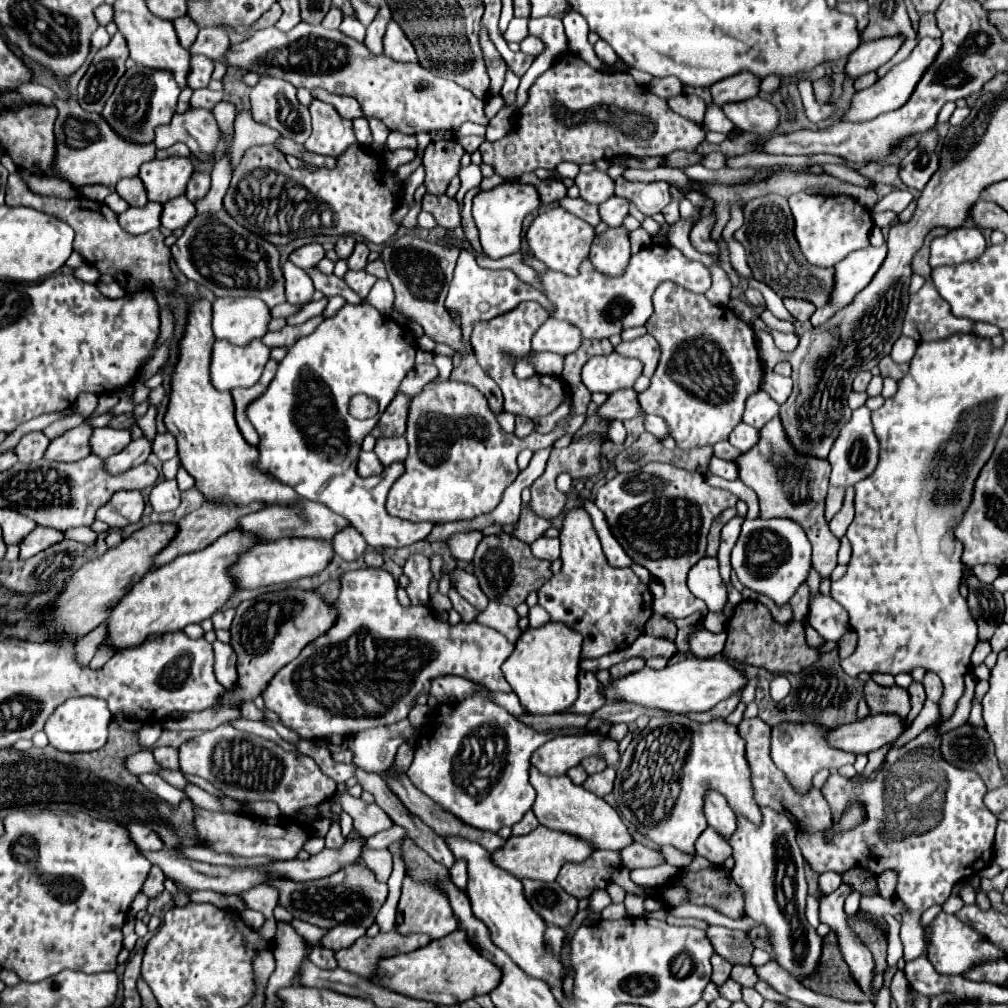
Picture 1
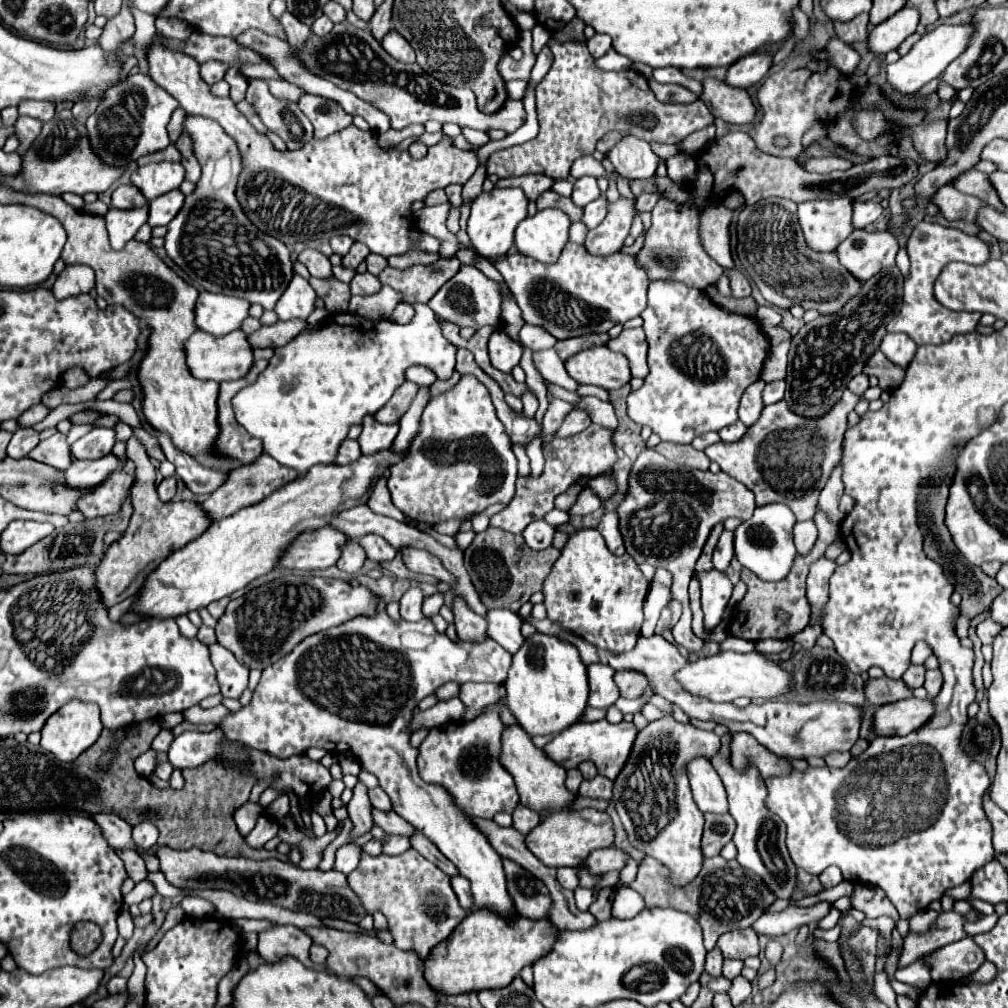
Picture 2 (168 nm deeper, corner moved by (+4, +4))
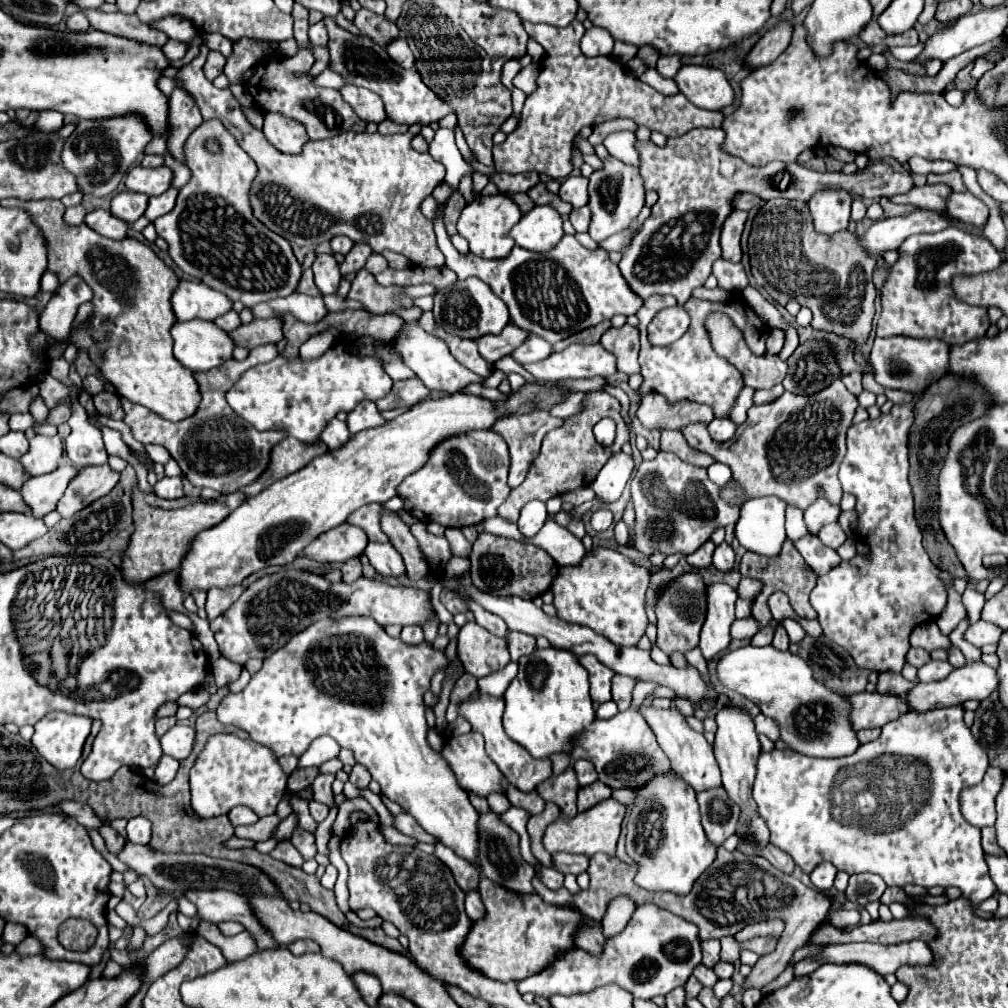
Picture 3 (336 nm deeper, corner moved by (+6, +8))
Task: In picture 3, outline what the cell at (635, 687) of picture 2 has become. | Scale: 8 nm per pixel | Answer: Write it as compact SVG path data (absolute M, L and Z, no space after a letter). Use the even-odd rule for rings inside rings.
M621 674L613 676L613 702L619 706L619 712L631 706L633 686L635 686L635 680L629 680L629 676L621 676Z

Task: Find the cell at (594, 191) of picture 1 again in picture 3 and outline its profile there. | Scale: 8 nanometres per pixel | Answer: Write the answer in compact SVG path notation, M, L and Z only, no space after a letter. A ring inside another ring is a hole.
M569 176L567 180L563 180L563 184L559 188L559 198L569 202L573 208L581 208L589 200L587 184L589 184L589 180L583 176Z

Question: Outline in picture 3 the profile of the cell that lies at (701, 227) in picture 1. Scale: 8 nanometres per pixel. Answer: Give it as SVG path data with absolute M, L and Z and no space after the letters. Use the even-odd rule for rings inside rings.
M733 210L729 214L729 218L723 224L723 232L721 232L721 248L723 248L723 258L731 260L731 262L741 262L741 234L745 228L745 220L747 220L747 212L743 210Z

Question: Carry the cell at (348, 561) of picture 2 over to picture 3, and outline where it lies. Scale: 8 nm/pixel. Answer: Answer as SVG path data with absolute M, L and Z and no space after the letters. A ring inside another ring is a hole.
M359 558L347 560L347 562L341 566L341 574L343 574L343 582L345 582L345 584L355 582L355 580L361 576L361 562L359 562Z

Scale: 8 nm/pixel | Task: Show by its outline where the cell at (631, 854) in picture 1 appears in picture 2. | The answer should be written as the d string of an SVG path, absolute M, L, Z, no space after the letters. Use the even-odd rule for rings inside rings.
M611 846L611 848L591 852L591 856L585 860L585 866L591 874L605 874L611 870L621 870L629 858L631 856L625 850Z

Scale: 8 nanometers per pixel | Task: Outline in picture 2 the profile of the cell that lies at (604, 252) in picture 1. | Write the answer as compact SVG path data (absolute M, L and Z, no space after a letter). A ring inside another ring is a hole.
M619 198L619 202L609 204L607 218L597 228L587 232L585 238L587 252L601 258L617 254L623 248L631 222L633 222L633 204L629 200Z

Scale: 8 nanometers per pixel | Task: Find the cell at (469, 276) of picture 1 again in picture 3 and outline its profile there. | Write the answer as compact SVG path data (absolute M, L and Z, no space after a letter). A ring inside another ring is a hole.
M467 278L467 280L457 280L449 284L447 288L439 290L435 294L435 306L433 306L433 316L437 326L441 326L445 332L461 338L481 338L485 334L499 334L507 324L509 324L509 312L507 306L501 298L497 298L491 288L477 280L477 278Z

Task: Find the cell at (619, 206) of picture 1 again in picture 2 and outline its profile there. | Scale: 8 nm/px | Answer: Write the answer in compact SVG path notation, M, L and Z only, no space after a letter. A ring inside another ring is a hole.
M601 196L599 200L595 200L595 202L591 202L591 204L587 204L585 206L585 216L583 216L583 222L589 226L589 228L595 228L595 226L599 226L603 220L605 220L605 216L607 216L607 198L605 196Z

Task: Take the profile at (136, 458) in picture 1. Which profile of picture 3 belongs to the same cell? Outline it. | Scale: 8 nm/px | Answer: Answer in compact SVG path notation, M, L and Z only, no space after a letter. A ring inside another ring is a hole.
M65 462L49 474L29 478L19 492L21 492L21 498L25 500L25 504L29 504L31 516L43 518L45 514L49 514L55 508L57 500L63 496L69 480L75 474L77 474L77 468L69 462Z

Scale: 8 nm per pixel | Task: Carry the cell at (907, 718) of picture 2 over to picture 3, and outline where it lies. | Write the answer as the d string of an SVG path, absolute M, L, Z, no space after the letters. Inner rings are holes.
M969 662L957 670L953 670L945 680L939 682L929 682L929 684L917 684L913 692L907 694L907 700L915 712L927 712L943 706L957 706L963 704L965 700L985 700L997 690L997 670L987 666L985 662Z

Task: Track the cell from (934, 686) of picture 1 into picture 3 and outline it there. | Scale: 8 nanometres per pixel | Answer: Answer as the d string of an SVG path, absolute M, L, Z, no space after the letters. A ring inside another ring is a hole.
M929 660L927 664L921 666L921 670L917 670L917 676L921 682L937 682L937 680L943 680L945 676L949 676L951 672L953 672L953 666L949 662Z

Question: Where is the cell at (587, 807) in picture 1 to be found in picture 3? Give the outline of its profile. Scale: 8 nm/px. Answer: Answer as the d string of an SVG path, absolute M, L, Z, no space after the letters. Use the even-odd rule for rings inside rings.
M477 690L477 696L467 696L457 706L457 714L463 716L475 732L483 734L487 754L497 764L497 768L503 772L507 782L511 782L513 786L517 786L523 792L529 792L537 784L541 784L543 780L547 780L551 776L551 762L549 760L537 760L537 758L529 756L529 752L525 752L525 748L521 748L521 744L509 740L509 736L505 736L505 730L501 724L501 712L503 712L503 698L485 694L481 690Z

